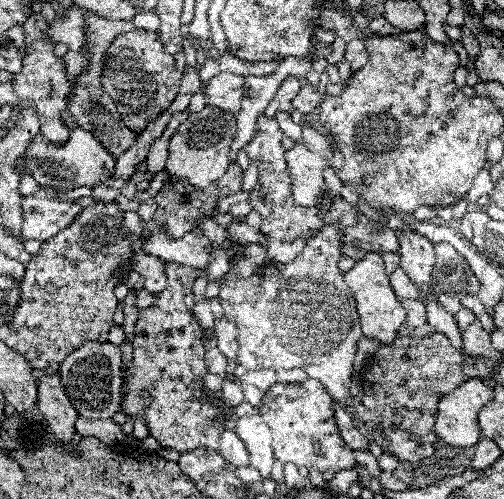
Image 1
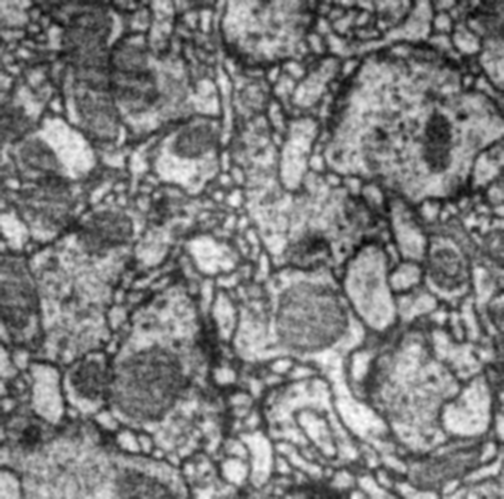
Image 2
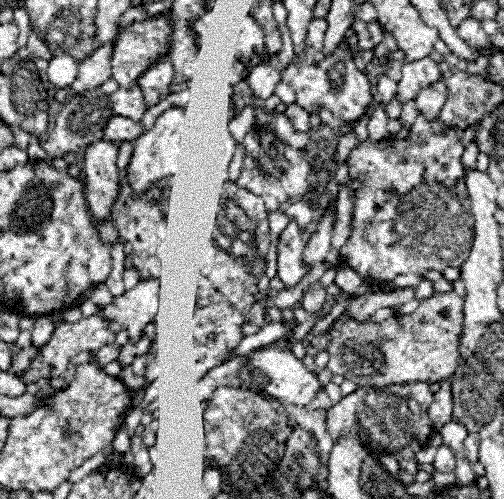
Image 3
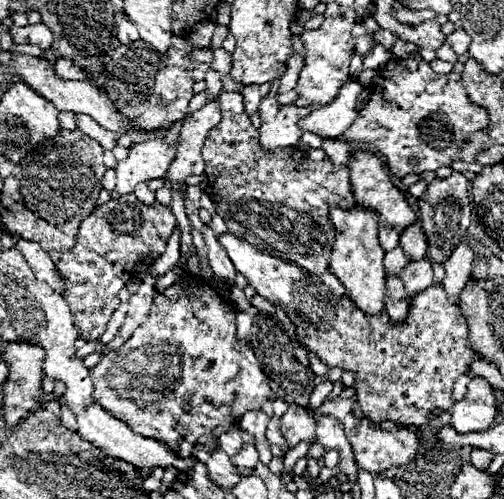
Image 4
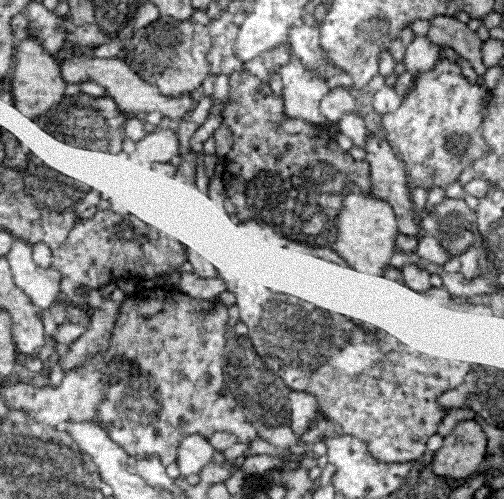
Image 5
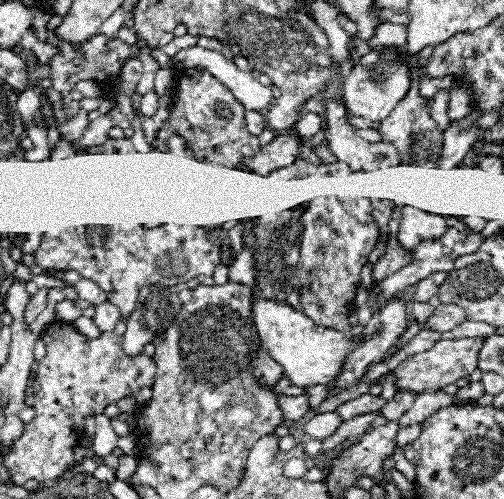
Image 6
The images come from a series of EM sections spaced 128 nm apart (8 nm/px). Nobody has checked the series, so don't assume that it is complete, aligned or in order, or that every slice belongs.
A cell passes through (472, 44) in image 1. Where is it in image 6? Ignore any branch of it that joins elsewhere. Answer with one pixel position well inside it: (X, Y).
(494, 385)

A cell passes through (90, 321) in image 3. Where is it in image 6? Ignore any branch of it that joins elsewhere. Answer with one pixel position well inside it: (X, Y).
(501, 286)

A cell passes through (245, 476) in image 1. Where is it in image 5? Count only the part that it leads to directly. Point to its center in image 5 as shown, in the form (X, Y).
(152, 471)

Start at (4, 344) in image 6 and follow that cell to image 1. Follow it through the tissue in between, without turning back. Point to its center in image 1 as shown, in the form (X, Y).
(258, 437)

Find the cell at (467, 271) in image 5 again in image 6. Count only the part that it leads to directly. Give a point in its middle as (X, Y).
(350, 429)

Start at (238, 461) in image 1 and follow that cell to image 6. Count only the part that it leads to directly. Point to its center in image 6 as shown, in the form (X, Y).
(87, 291)

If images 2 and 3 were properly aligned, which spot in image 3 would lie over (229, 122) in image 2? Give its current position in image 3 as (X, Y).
(206, 365)

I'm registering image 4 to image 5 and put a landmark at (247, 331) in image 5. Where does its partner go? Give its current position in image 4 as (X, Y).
(270, 313)

